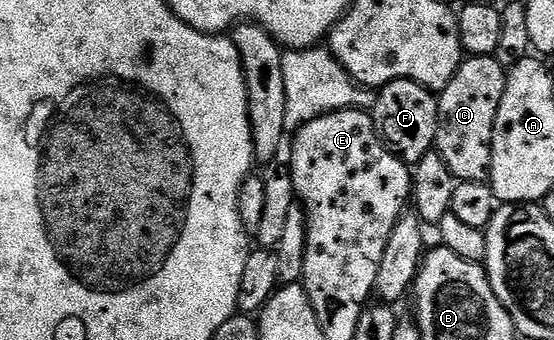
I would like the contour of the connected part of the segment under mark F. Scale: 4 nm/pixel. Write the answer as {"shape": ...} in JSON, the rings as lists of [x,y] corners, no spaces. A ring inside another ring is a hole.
{"shape":[[[392,80],[376,92],[376,105],[370,111],[376,133],[409,166],[435,149],[438,130],[437,97],[413,80]]]}

